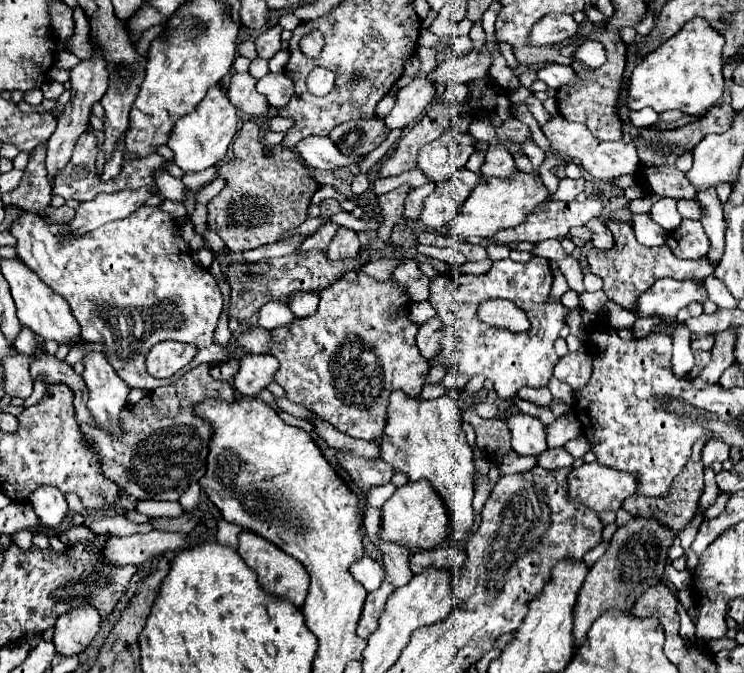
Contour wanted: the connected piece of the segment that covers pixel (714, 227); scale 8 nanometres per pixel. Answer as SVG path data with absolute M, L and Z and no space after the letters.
M702 192L698 194L698 200L702 202L702 226L706 230L706 236L710 240L708 260L712 264L718 264L724 252L724 216L722 216L722 204L716 196L716 192Z

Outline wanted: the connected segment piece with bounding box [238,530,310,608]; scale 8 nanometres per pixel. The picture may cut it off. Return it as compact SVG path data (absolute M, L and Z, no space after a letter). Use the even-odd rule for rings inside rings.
M246 530L240 532L238 554L258 574L258 584L268 594L280 596L280 598L292 602L294 606L302 608L302 604L306 602L306 594L308 594L308 586L310 586L310 576L308 576L306 568L302 568L302 564L298 564L298 560L294 560L292 556L282 554L282 550L274 548L274 544L270 544L268 540L262 540L258 534L254 534L254 532L250 534Z

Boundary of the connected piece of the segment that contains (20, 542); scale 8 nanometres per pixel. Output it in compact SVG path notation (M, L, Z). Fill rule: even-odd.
M21 530L13 536L13 543L23 550L28 550L33 546L32 532L29 530Z

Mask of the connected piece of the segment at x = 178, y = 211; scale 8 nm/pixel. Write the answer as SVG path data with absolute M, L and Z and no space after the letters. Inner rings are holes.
M164 200L164 202L160 204L160 208L162 208L166 214L170 214L172 218L184 218L184 216L186 216L186 208L184 208L184 204L182 204L182 202Z

